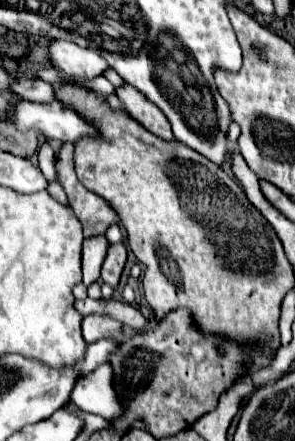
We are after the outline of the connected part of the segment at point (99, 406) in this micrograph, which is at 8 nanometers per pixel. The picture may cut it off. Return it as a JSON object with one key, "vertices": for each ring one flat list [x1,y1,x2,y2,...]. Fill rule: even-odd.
{"vertices":[[96,367,90,375,86,375,86,379,78,379,78,383,74,383,74,391,70,393,70,401,82,411,100,415,108,421,120,417,122,405,118,403,112,387,112,367]]}

